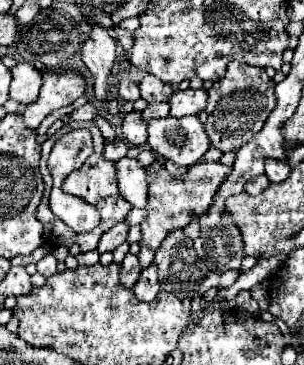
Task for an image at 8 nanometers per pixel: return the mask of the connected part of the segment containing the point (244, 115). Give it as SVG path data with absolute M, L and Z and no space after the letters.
M238 61L230 63L226 75L208 89L208 121L204 129L210 137L210 145L220 149L222 153L238 151L242 145L246 145L250 137L254 137L258 129L262 129L270 113L276 109L274 87L276 83L264 73L264 69Z

